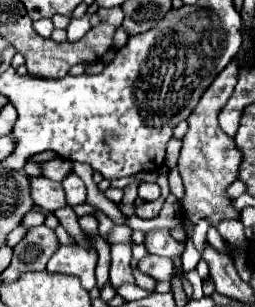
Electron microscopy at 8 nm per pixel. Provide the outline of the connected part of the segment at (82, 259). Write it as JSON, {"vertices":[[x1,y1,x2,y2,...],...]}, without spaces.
{"vertices":[[88,236,88,246,78,244,76,238,72,238,72,244,58,244,58,250,52,254,48,260,46,270,50,272,72,272,80,278,84,290,92,290,96,286,94,278,94,268,96,268,96,248,94,248,94,238]]}

